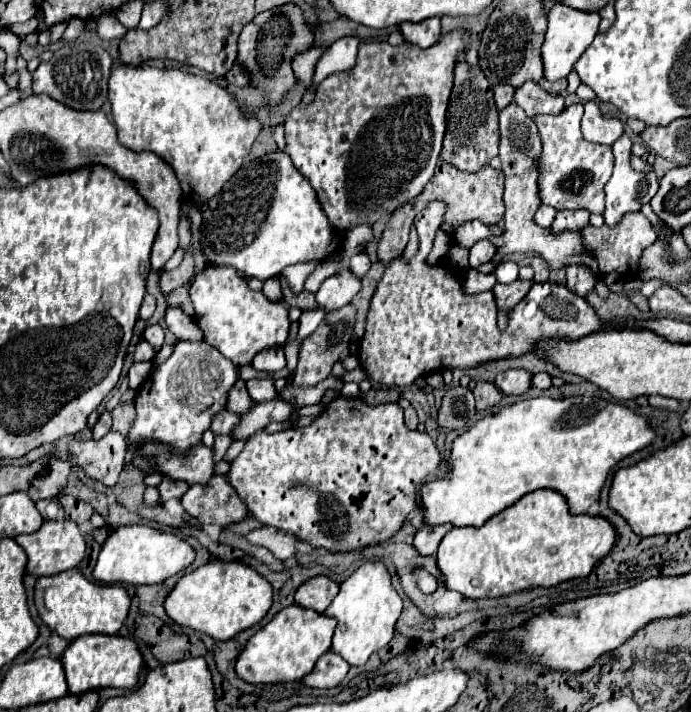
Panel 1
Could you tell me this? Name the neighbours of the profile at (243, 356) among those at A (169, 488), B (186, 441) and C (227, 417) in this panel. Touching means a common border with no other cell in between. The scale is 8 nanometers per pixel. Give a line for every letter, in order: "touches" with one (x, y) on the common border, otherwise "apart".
A: apart
B: touches (231, 361)
C: apart

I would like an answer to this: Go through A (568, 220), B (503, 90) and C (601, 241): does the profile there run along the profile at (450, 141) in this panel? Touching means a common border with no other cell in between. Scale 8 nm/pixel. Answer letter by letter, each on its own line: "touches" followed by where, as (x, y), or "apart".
A: apart
B: touches (494, 99)
C: touches (498, 133)

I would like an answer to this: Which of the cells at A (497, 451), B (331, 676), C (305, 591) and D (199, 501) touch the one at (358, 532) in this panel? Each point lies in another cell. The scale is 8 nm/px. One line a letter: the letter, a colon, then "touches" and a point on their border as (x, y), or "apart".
A: touches (421, 486)
B: apart
C: apart
D: touches (237, 494)

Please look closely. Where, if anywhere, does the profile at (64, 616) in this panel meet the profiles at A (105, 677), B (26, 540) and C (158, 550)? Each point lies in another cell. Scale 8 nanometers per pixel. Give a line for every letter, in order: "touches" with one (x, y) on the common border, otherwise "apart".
A: touches (92, 633)
B: touches (57, 573)
C: touches (108, 584)

